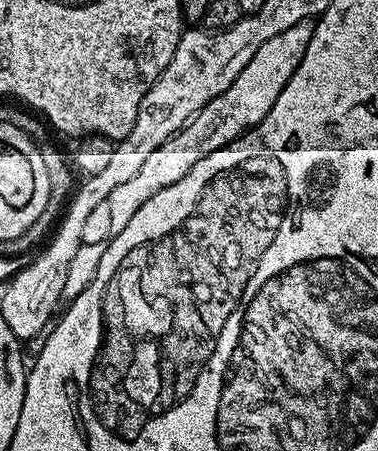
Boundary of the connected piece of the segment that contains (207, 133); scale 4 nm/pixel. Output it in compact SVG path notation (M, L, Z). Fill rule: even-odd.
M313 19L304 22L296 22L296 26L288 26L288 30L276 34L276 38L268 38L256 54L252 54L252 62L240 70L236 82L224 94L212 98L208 106L204 106L180 129L164 146L160 146L144 162L140 174L132 178L129 182L123 182L121 186L116 186L110 195L110 205L112 206L112 230L114 233L124 230L128 226L128 218L148 202L154 194L160 194L166 186L172 186L172 182L180 182L200 158L208 158L212 150L220 150L226 144L233 144L238 137L249 132L251 128L257 126L262 119L272 110L276 98L280 98L280 90L288 86L288 78L296 74L296 70L302 64L304 54L308 50L308 42L312 42L315 21Z

